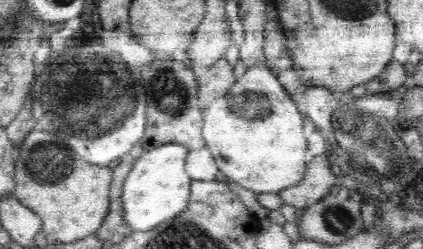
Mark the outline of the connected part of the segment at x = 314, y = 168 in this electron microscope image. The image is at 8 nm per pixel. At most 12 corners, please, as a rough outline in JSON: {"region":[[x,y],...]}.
{"region":[[311,160],[298,184],[281,190],[282,204],[305,208],[339,182],[327,160]]}

